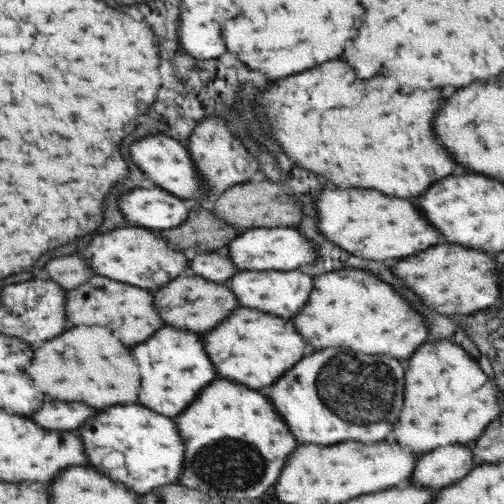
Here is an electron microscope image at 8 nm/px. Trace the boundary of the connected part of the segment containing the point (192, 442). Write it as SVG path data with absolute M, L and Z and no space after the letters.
M216 380L208 384L200 392L198 400L194 400L190 408L186 408L186 412L180 414L178 428L182 432L182 439L186 442L186 462L180 478L182 484L178 485L202 490L204 494L212 494L214 497L238 498L242 502L244 498L262 496L272 484L275 484L280 478L282 468L286 466L286 460L300 446L266 394L262 396L262 392L258 390L250 390L244 384L228 380Z

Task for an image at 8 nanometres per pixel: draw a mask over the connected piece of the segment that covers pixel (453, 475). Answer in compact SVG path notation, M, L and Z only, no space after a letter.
M452 444L452 446L436 448L424 458L418 458L408 482L413 486L426 486L440 490L460 480L476 467L476 461L473 459L470 446Z

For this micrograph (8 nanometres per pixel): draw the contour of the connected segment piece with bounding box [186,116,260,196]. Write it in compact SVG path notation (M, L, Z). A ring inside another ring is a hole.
M212 116L212 118L204 118L192 132L192 136L188 139L190 142L186 144L190 154L194 154L194 162L196 169L202 177L202 181L208 187L210 196L218 196L226 189L234 185L250 181L254 174L260 173L260 162L254 158L254 154L244 146L244 142L232 134L232 130L228 128L228 122L220 116Z

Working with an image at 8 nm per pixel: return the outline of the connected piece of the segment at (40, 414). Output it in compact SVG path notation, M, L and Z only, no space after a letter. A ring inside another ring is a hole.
M46 402L32 419L43 428L54 430L72 430L86 424L98 414L96 408L90 408L80 402Z

